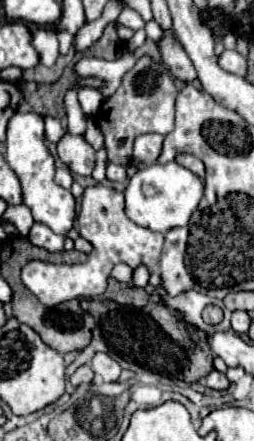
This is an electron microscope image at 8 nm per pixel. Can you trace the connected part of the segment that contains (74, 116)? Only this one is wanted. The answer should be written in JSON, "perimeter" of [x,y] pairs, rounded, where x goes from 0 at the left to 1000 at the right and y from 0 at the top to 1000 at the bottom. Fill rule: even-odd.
{"perimeter":[[[299,204],[260,209],[260,299],[291,308],[323,308],[339,295],[339,263],[307,236]]]}

